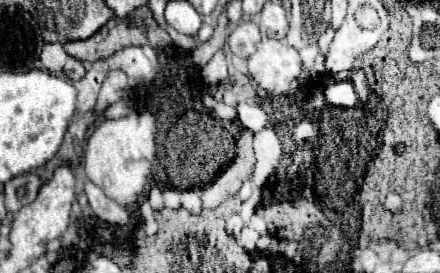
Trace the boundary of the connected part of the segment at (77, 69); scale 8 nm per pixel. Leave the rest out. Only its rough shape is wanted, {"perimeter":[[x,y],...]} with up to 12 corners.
{"perimeter":[[68,57],[62,71],[72,81],[82,79],[84,65]]}

